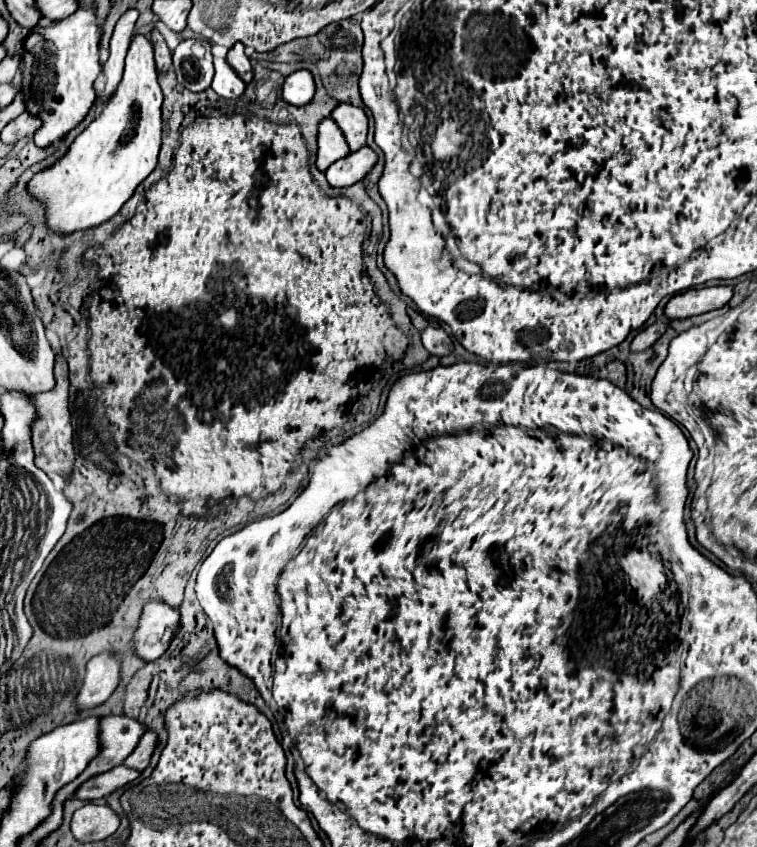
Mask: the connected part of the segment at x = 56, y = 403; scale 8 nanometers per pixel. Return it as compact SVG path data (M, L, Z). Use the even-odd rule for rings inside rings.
M56 364L56 386L54 390L46 394L38 394L32 398L36 410L38 410L38 422L32 426L32 442L34 442L34 464L44 470L52 478L70 480L72 468L74 468L74 446L72 446L72 426L70 426L70 410L68 410L68 376L66 376L66 364Z

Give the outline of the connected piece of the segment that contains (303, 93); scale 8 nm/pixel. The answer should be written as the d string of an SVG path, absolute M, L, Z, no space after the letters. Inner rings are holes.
M298 70L290 74L282 86L282 96L292 106L306 106L308 102L312 102L314 92L316 84L308 70Z

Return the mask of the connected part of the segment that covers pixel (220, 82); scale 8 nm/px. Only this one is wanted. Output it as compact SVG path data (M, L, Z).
M214 58L214 68L216 68L216 74L214 74L212 90L222 98L238 98L238 96L242 96L246 84L232 70L232 66L226 62L226 58Z

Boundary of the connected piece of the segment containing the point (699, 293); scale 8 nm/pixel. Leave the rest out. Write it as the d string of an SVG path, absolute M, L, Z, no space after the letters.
M712 286L712 288L698 288L676 294L668 306L668 318L690 318L696 314L704 314L716 308L722 308L732 298L732 286Z

